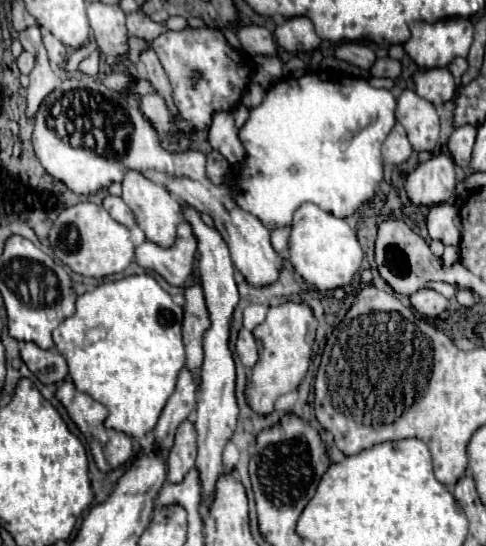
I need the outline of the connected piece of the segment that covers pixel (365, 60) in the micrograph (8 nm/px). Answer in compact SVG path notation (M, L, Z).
M342 43L342 45L338 45L334 55L336 55L336 59L348 61L360 69L370 69L370 65L376 61L374 51L362 43Z

